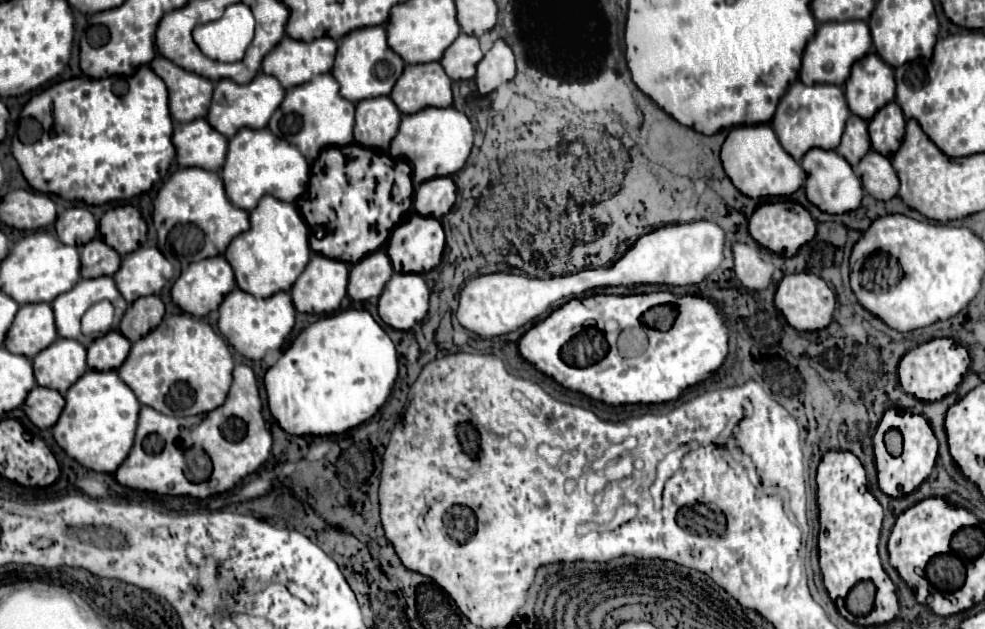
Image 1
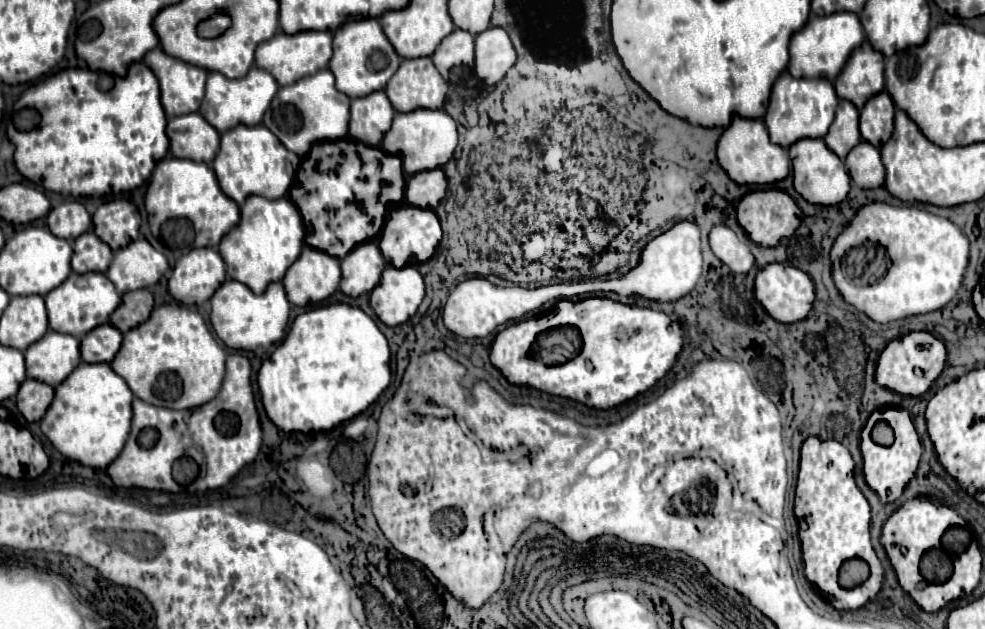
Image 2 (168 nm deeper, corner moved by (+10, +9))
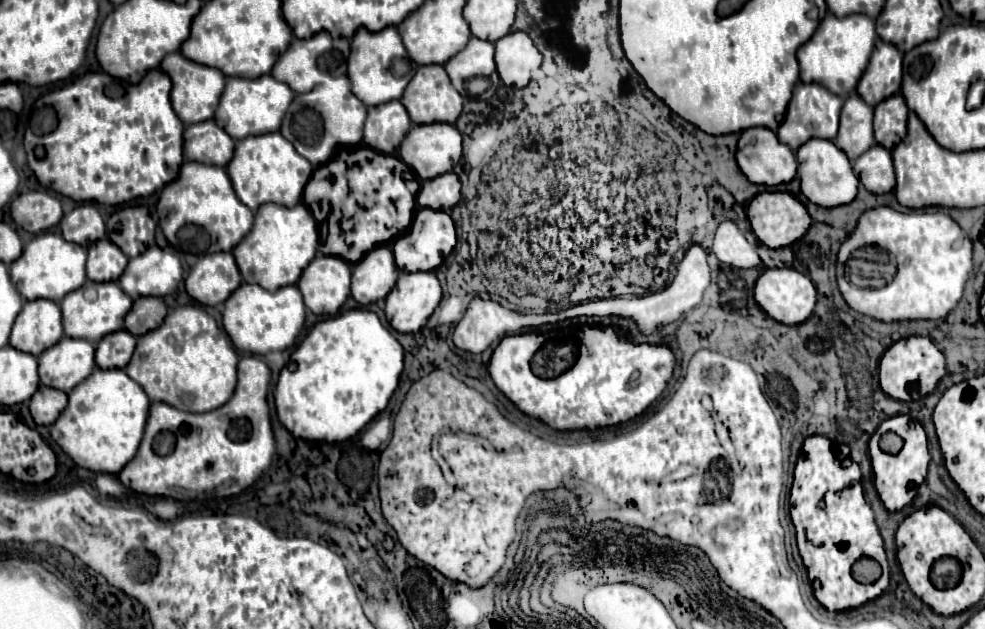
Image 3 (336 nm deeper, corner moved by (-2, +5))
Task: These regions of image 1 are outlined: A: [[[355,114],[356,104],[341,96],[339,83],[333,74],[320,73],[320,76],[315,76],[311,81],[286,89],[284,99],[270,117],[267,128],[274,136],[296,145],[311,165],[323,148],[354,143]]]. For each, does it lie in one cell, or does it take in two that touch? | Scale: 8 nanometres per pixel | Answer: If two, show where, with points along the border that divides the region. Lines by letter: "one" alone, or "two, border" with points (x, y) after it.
A: one

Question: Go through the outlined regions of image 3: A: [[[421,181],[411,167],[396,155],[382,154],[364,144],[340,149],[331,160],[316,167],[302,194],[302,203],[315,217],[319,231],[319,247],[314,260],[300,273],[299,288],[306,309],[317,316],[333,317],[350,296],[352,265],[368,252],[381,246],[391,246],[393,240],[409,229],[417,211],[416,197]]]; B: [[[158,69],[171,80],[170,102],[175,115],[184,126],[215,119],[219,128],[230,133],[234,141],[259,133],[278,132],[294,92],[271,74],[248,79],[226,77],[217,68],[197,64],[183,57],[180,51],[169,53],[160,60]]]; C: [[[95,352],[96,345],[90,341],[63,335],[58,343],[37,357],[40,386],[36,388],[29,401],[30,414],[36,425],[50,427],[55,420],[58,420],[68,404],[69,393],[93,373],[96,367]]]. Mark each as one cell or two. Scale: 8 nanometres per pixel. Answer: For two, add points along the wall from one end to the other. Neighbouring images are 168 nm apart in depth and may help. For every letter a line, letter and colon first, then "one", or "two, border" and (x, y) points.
A: two, border (318, 251), (336, 255), (351, 265)
B: two, border (227, 78), (213, 113), (214, 118)
C: two, border (40, 383), (58, 388), (67, 395)

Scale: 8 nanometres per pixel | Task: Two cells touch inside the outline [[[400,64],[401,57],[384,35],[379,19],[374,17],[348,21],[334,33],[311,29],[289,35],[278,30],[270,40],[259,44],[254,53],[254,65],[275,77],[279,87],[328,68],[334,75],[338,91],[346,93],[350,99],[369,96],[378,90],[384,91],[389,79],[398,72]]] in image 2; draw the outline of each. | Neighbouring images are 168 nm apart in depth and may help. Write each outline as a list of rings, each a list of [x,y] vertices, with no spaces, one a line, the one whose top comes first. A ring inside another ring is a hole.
[[[374,17],[348,21],[332,33],[332,57],[328,69],[333,73],[336,88],[347,97],[369,96],[378,90],[384,91],[395,72],[398,72],[402,59],[383,33],[382,24]]]
[[[311,29],[311,31],[289,35],[278,30],[270,40],[263,41],[255,49],[254,65],[275,77],[276,84],[279,84],[279,87],[287,86],[305,76],[312,76],[319,70],[328,68],[332,57],[332,41],[333,36],[330,31]]]

